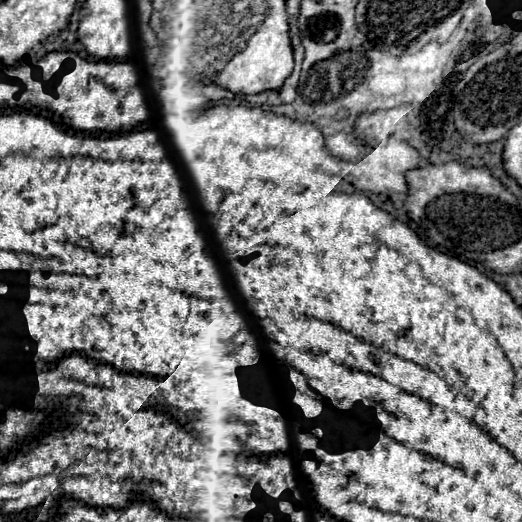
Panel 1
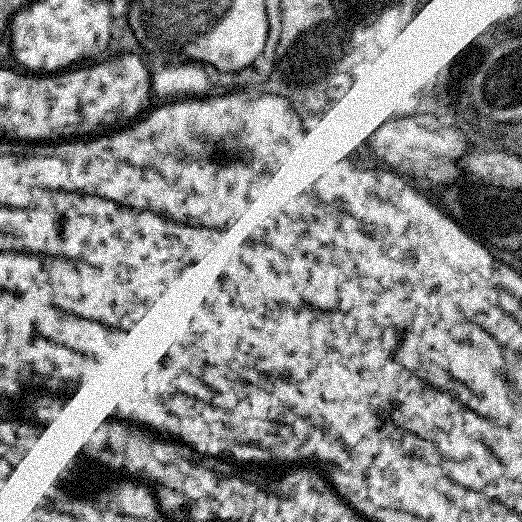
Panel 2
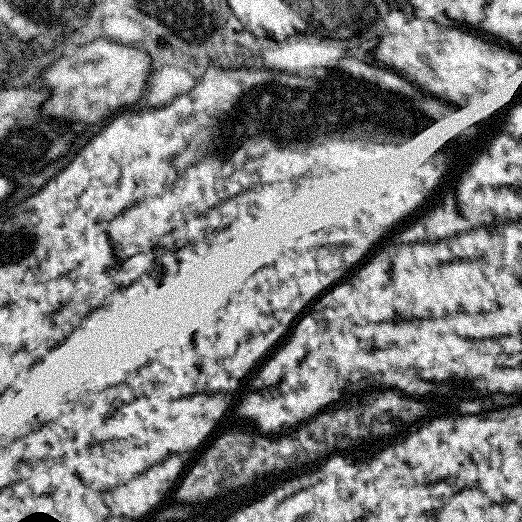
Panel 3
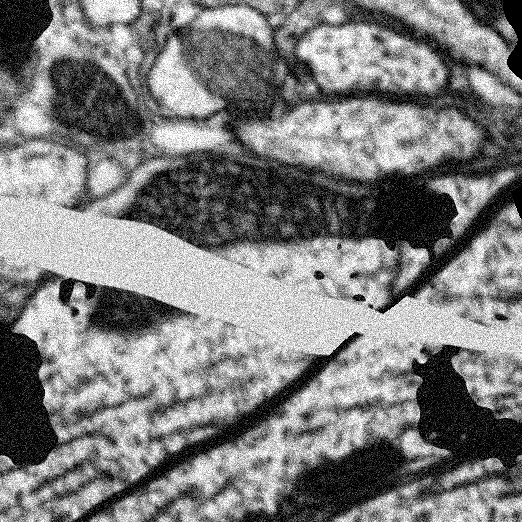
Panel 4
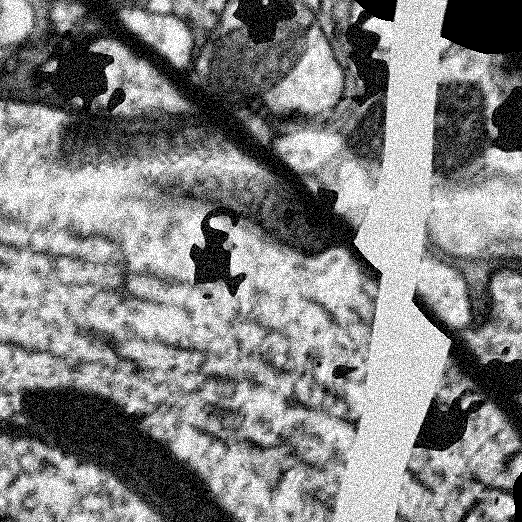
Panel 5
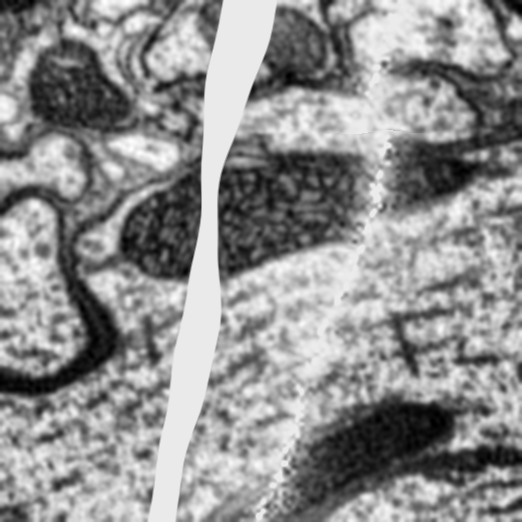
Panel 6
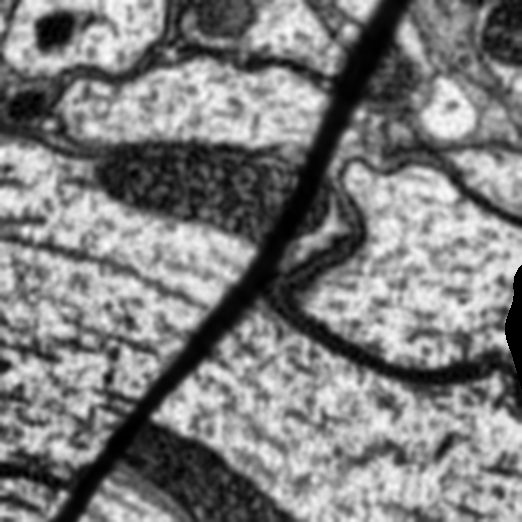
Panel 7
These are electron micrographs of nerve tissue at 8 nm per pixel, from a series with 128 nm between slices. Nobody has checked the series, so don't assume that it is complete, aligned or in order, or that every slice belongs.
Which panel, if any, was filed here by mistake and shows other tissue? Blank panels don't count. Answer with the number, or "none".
none

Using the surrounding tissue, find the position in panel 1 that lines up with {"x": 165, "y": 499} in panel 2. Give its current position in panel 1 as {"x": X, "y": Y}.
{"x": 167, "y": 490}

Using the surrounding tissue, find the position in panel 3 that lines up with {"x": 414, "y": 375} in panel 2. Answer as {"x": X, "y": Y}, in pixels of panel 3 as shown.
{"x": 141, "y": 284}

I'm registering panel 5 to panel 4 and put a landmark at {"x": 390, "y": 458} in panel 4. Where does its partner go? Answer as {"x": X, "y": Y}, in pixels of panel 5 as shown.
{"x": 17, "y": 396}

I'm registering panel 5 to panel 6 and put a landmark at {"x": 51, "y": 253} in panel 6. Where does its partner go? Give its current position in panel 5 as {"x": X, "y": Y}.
{"x": 478, "y": 313}

